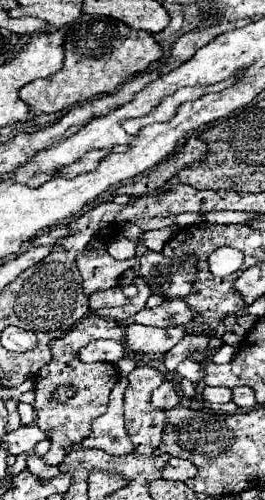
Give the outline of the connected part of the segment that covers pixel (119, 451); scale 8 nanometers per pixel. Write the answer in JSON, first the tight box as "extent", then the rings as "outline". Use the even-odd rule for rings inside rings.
{"extent":[67,377,133,455],"outline":[[[121,377],[109,395],[109,411],[105,415],[101,415],[99,419],[95,419],[89,435],[83,441],[73,443],[67,449],[67,453],[79,451],[79,447],[93,447],[93,449],[101,449],[101,451],[113,453],[113,455],[123,455],[123,453],[133,451],[133,443],[125,431],[125,423],[123,423],[125,387],[127,387],[127,377]]]}

